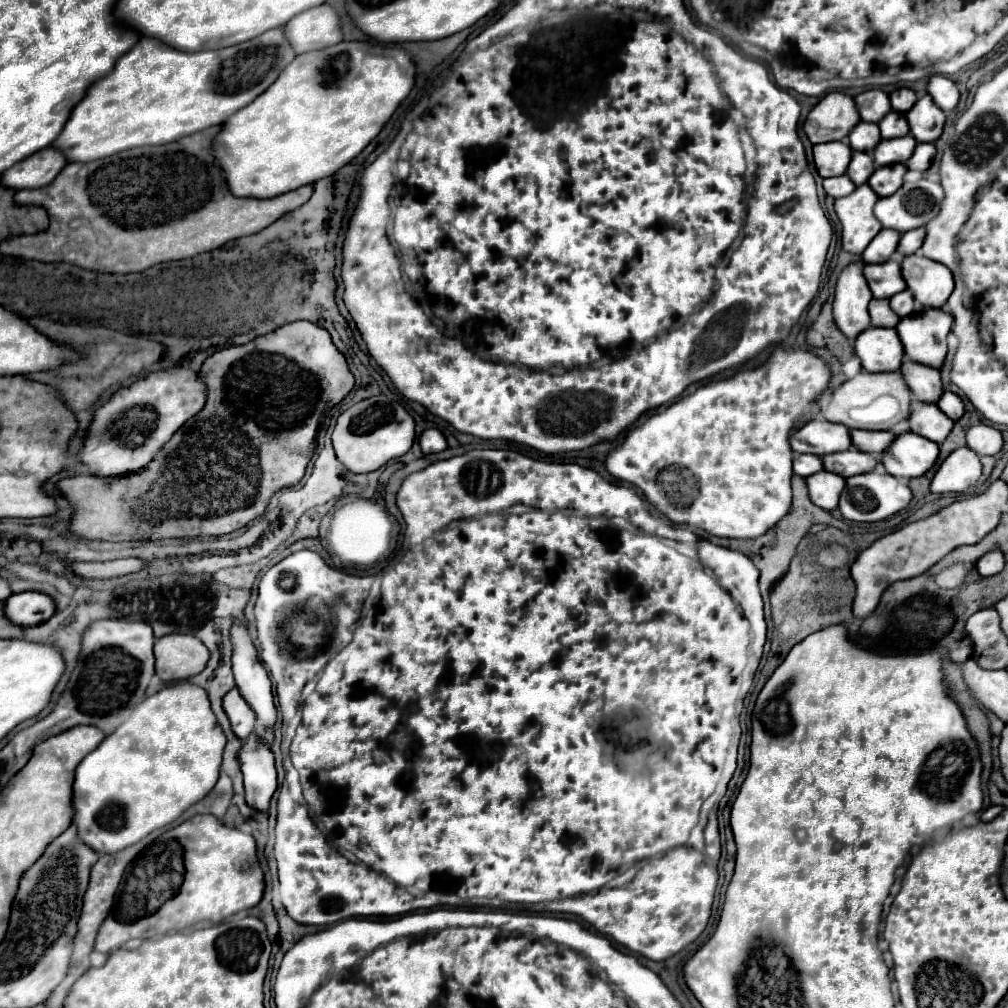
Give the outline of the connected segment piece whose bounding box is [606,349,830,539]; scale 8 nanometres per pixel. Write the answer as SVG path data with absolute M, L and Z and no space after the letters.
M776 349L766 365L702 385L670 407L652 411L646 423L634 427L626 435L626 441L606 457L606 467L616 479L636 485L674 523L694 525L718 537L758 537L766 529L772 529L786 515L786 509L790 509L794 453L788 439L796 417L824 391L828 381L830 371L820 357L802 349Z

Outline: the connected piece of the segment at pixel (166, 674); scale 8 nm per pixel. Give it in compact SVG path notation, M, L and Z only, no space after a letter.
M164 635L154 645L156 673L162 681L182 681L206 667L208 649L194 635Z

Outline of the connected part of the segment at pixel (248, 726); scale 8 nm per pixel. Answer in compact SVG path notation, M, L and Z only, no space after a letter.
M234 687L224 695L224 711L230 717L232 729L240 739L246 739L256 723L256 715L246 703L246 699L240 695L240 691Z

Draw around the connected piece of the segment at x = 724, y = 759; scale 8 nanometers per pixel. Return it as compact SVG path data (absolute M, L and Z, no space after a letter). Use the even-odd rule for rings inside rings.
M474 449L474 451L470 451L470 453L464 453L464 455L460 455L460 457L452 457L452 459L446 459L446 461L438 461L438 463L432 463L432 465L428 465L428 467L426 467L426 469L422 469L422 471L418 471L418 473L412 473L412 475L408 475L408 477L406 477L406 479L404 479L404 483L402 483L402 487L400 487L400 491L398 491L398 497L396 497L396 505L398 505L398 509L400 509L400 513L402 513L402 517L404 517L404 521L406 521L406 529L405 529L405 544L406 544L406 546L408 546L408 548L410 548L410 547L411 547L411 546L413 546L413 545L414 545L414 547L412 547L412 549L410 549L410 551L408 551L408 553L406 553L406 555L404 555L404 557L403 557L403 556L402 556L402 557L401 557L401 556L398 556L398 557L396 557L396 558L393 558L393 559L391 559L391 562L390 562L390 563L389 563L389 565L388 565L388 566L387 566L387 567L385 567L385 568L384 568L384 569L383 569L383 571L381 571L381 572L379 572L379 573L376 573L376 574L374 574L374 575L368 575L368 576L363 576L363 577L360 577L360 576L356 576L356 575L353 575L353 574L349 574L349 573L344 573L344 571L336 571L336 568L332 568L332 567L330 567L330 566L328 566L328 565L326 565L326 563L324 563L324 559L322 559L322 557L320 557L320 555L318 555L318 553L314 553L314 551L298 551L298 553L294 553L294 555L290 555L290 557L286 557L286 559L282 559L282 561L280 561L280 563L276 563L276 565L274 565L274 567L270 567L270 569L268 569L268 571L266 571L266 575L264 575L264 577L262 577L262 581L260 581L260 593L258 593L258 601L256 601L256 609L254 609L254 611L256 611L256 628L257 628L257 641L256 641L256 642L257 642L257 648L258 648L258 656L259 656L259 657L260 657L260 659L262 659L262 663L263 663L263 664L264 664L264 665L266 665L266 670L267 670L267 672L268 672L268 674L269 674L269 677L270 677L270 679L271 679L271 681L274 681L274 683L275 683L275 686L276 686L276 695L278 695L278 703L280 703L280 713L282 713L282 737L284 737L284 739L282 739L282 753L284 753L284 757L288 757L288 747L290 747L290 755L292 755L292 764L291 764L291 762L286 762L286 763L285 763L285 764L284 764L284 768L285 768L285 779L284 779L284 781L283 781L283 783L282 783L282 785L281 785L281 787L280 787L280 795L278 795L278 817L276 817L276 829L274 829L274 831L276 831L276 843L274 843L274 857L276 857L276 861L278 861L278 877L280 877L280 893L282 893L282 903L284 903L284 907L286 907L286 911L288 911L288 913L290 913L290 917L294 917L294 921L298 921L298 923L304 923L304 925L332 925L332 923L338 923L338 921L344 921L344 919L350 919L350 917L372 917L372 915L388 915L388 917L394 917L394 915L404 915L404 913L410 913L410 911L416 911L416 909L430 909L430 908L433 908L433 907L435 907L435 906L436 906L436 905L437 905L437 904L436 904L436 903L437 903L437 891L442 891L442 893L456 893L456 895L458 895L458 897L462 897L462 899L466 899L466 897L498 897L498 899L502 899L502 901L510 901L510 903L540 903L540 901L552 901L552 903L548 903L548 905L546 905L546 907L548 907L548 911L550 911L550 913L552 913L552 911L558 911L558 913L572 913L572 915L578 915L578 917L582 917L582 919L584 919L584 921L588 921L588 923L590 923L590 925L594 925L594 927L596 927L596 929L598 929L598 931L600 931L600 933L604 933L604 935L608 935L608 937L614 937L614 941L616 941L616 943L620 943L620 945L624 945L624 947L628 947L628 949L630 949L630 951L636 951L636 953L640 953L640 955L644 955L644 957L648 957L648 959L652 959L652 961L664 961L664 959L668 959L668 957L672 957L672 955L676 955L676 953L678 953L678 951L682 951L682 949L684 949L684 947L686 947L686 945L690 945L690 943L692 943L692 941L696 941L696 939L698 939L698 935L700 935L700 933L702 933L702 931L704 931L704 929L706 929L706 923L708 923L708 919L710 919L710 913L712 913L712 901L714 901L714 891L716 891L716 883L718 883L718 859L720 859L720 835L718 835L718 821L716 821L716 815L717 815L717 809L718 809L718 805L719 805L719 803L720 803L720 800L721 800L721 799L722 799L722 798L723 798L723 796L724 796L724 795L725 795L725 793L726 793L726 790L727 790L727 785L728 785L728 783L729 783L729 781L730 781L730 779L731 779L731 778L732 778L732 776L733 776L733 774L734 774L734 772L735 772L735 770L736 770L736 768L737 768L737 755L738 755L738 746L739 746L739 742L740 742L740 737L741 737L741 733L742 733L742 730L741 730L741 727L740 727L740 723L739 723L739 715L740 715L740 714L741 714L741 712L742 712L742 709L743 709L743 702L744 702L744 698L745 698L745 695L746 695L746 694L747 694L747 693L748 693L748 692L749 692L749 690L750 690L750 687L751 687L751 685L752 685L752 683L753 683L753 679L754 679L754 676L755 676L755 673L756 673L756 667L758 667L758 665L759 665L759 662L760 662L760 659L761 659L761 657L762 657L762 645L765 645L765 643L766 643L766 621L764 621L764 602L763 602L763 599L762 599L762 597L760 597L760 591L758 591L758 569L756 569L756 565L754 565L754 563L752 563L752 561L750 561L750 559L748 559L748 557L746 557L746 555L742 555L742 553L738 553L738 551L734 551L734 550L732 550L732 549L729 549L729 548L726 548L726 547L720 547L720 545L714 545L714 543L710 543L710 541L709 541L709 540L706 540L706 539L702 539L702 538L698 538L698 539L697 539L697 536L696 536L696 539L695 539L695 542L694 542L694 533L692 533L692 531L690 531L690 529L686 529L686 527L678 527L678 529L674 529L674 525L672 525L672 523L668 523L668 521L664 521L664 519L662 519L662 517L656 517L656 515L654 515L654 513L652 513L652 511L650 511L650 507L648 507L648 505L646 505L646 501L644 501L644 499L642 499L642 497L640 497L640 495L639 495L639 494L638 494L638 491L636 491L636 489L634 489L634 488L633 488L633 487L629 487L629 486L625 486L625 485L621 485L621 484L618 484L618 483L615 483L615 482L610 482L610 481L606 481L606 479L604 479L604 477L600 477L600 475L598 475L598 473L596 473L596 471L592 471L592 469L586 469L586 467L580 467L580 465L576 465L576 463L557 463L557 462L548 462L548 461L544 461L544 460L539 460L539 459L532 459L532 457L526 457L526 455L522 455L522 453L516 453L516 451L500 451L500 449L496 449L496 451L490 451L490 449L488 449L488 451L484 451L484 449ZM453 521L460 521L460 525L458 525L458 527L452 527L452 528L447 528L447 527L446 527L446 525L448 525L448 523L451 523L451 522L453 522ZM324 603L326 603L326 605L328 605L328 609L330 609L330 611L332 611L332 615L334 615L334 619L336 619L336 623L334 623L334 633L332 633L332 641L334 641L334 647L338 647L338 649L340 649L340 647L342 647L342 645L346 645L346 643L348 643L348 641L350 641L350 637L352 637L352 636L354 636L354 639L352 639L352 641L350 641L350 643L348 643L348 644L347 644L347 645L346 645L346 646L345 646L345 647L344 647L344 648L343 648L343 649L342 649L342 650L341 650L341 651L340 651L340 652L339 652L339 653L338 653L338 655L336 655L336 657L334 657L334 659L332 659L332 661L330 661L330 663L328 663L328 661L316 661L316 657L310 657L310 659L298 659L298 657L294 657L294 655L292 655L292 653L288 653L288 651L284 651L284 649L282 649L282 647L280 647L280 643L278 643L278 635L280 635L280 629L278 629L278 627L280 627L280 619L278 619L278 611L280 611L280 609L284 609L284 607L294 607L294 609L296 609L296 607L302 607L302 605L304 605L304 606L303 606L303 607L302 607L302 611L300 611L300 613L298 613L298 615L292 615L292 617L290 617L290 619L288 619L288 621L286 621L286 623L284 623L284 627L282 627L282 629L284 629L284 633L286 633L286 635L288 635L288 637L290 637L290 641L292 641L292 643L296 643L296 645L300 645L300 647L304 647L304 649L316 649L316 647L320 647L320 645L322 645L322 643L324 643L324 641L326 641L326 635L328 635L328 631L330 631L330 625L328 625L328 623L324 623L324 621L322 621L322 617L320 617L320 615L318 615L318 613L316 613L316 606L317 606L317 605L318 605L318 607L324 607ZM323 669L324 669L324 673L322 673L322 677L320 677L320 681L318 681L318 685L316 685L316 689L315 689L315 684L312 684L312 682L308 682L308 681L310 681L310 679L314 679L314 675L316 675L316 673L318 673L318 671L323 671ZM700 821L704 821L704 823L706 823L706 825L704 825L704 831L702 831L702 837L704 837L704 839L706 839L706 847L704 847L704 851L702 851L702 853L700 853L700 851L696 851L696 849L694 849L694 847L686 847L686 845L684 845L684 843L688 843L688 839L690 839L690 836L689 836L689 838L688 838L688 835L690 835L690 831L691 831L691 833L692 833L692 827L694 827L694 825L696 825L696 823L697 823L697 825L698 825L698 823L700 823ZM648 857L654 857L654 859L652 859L652 861L648 861L648 863L646 863L646 865L644 865L644 867L642 867L642 869L640 869L640 871L638 871L638 873L636 873L636 877L634 877L634 875L635 875L635 873L634 873L634 870L637 870L637 869L636 869L636 868L635 868L635 867L636 867L636 866L637 866L637 865L634 865L634 861L642 861L642 859L648 859Z

